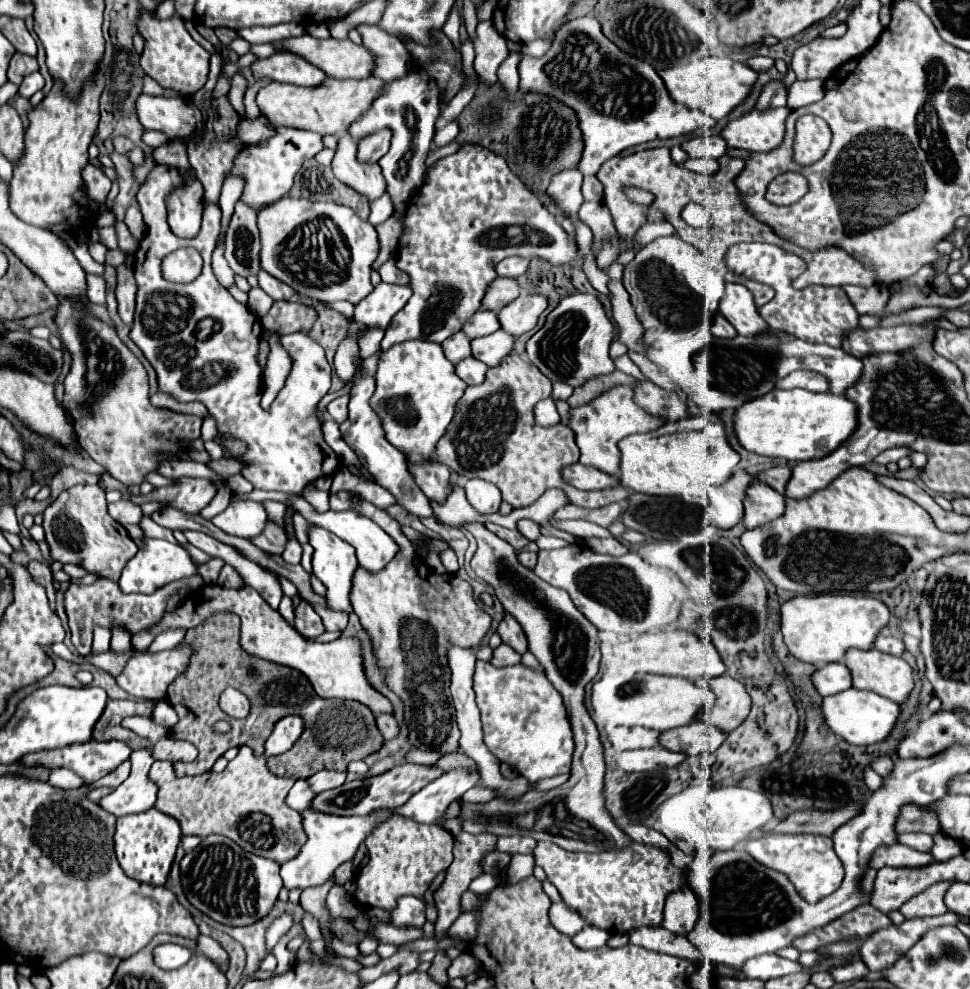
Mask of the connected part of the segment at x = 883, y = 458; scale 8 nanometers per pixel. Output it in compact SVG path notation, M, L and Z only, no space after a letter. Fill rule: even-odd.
M909 447L891 448L879 454L875 459L875 462L887 465L889 462L897 462L901 458L907 457L911 452L913 452L913 450Z

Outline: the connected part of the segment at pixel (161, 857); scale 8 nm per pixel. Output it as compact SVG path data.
M155 808L141 814L129 814L129 816L117 818L117 830L113 838L115 838L115 854L119 860L119 866L129 878L151 886L165 884L167 874L171 870L171 862L175 858L175 850L181 840L181 828L177 820L173 820L167 814L161 814Z

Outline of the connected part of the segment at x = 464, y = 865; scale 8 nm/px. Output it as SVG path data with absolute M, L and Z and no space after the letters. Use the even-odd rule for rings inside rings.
M461 832L461 834L455 836L455 848L453 848L455 860L453 860L453 864L447 868L447 874L445 874L443 884L433 892L433 900L435 900L435 906L437 906L437 920L435 920L435 934L437 934L437 936L435 936L435 938L443 938L445 932L447 932L447 928L449 928L449 926L455 922L455 918L461 914L459 898L461 898L461 894L469 888L471 880L481 874L477 862L481 860L481 856L483 856L491 846L495 846L495 842L497 842L497 838L491 838L491 836L487 836L487 834L473 836L473 834Z

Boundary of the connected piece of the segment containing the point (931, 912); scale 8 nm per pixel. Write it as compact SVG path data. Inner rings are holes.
M949 881L933 884L925 892L921 892L917 896L913 896L909 902L905 902L899 912L905 918L913 918L913 916L939 916L939 914L943 914L945 912L943 894L953 883L953 881Z

